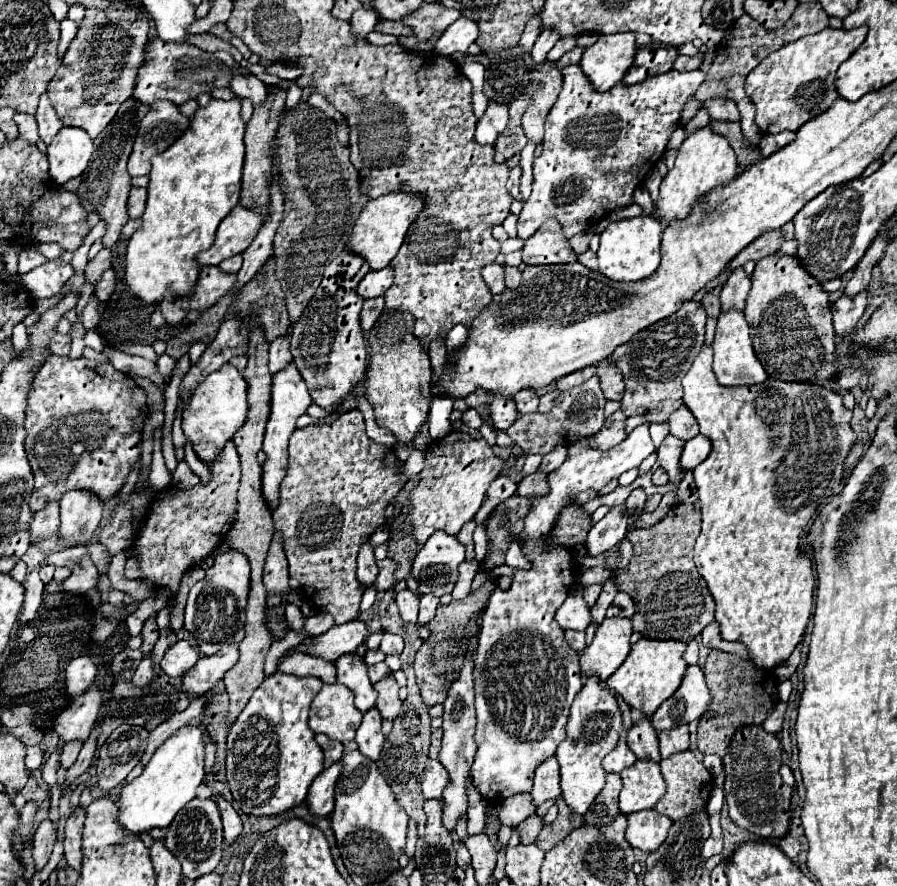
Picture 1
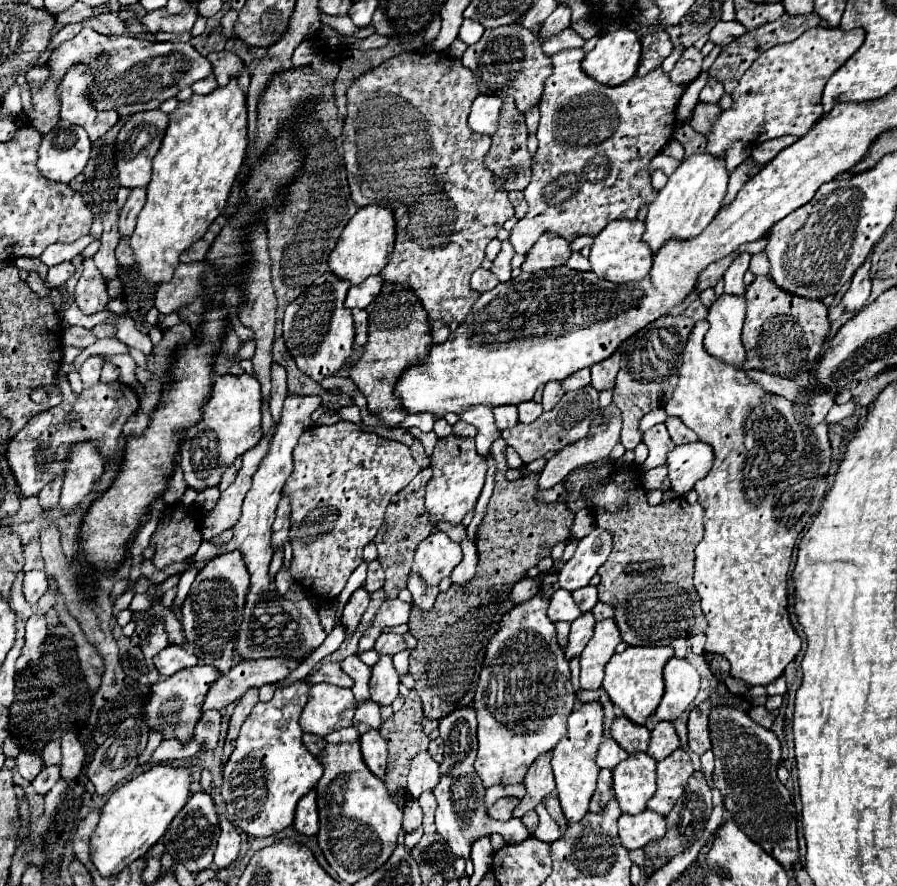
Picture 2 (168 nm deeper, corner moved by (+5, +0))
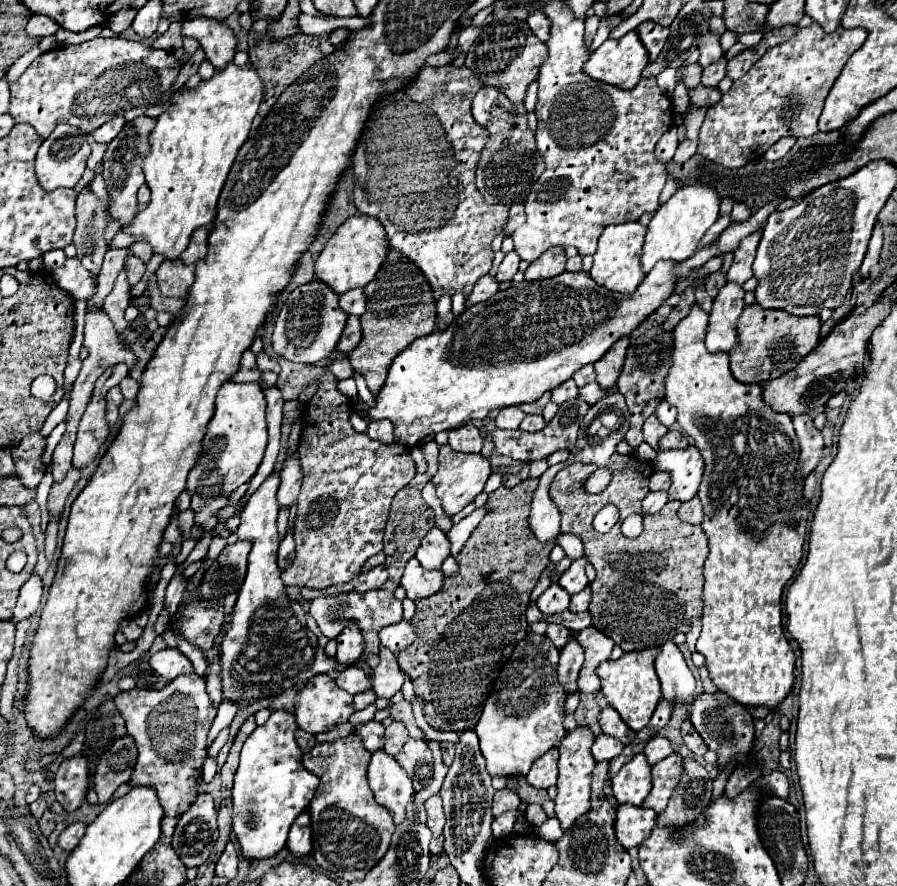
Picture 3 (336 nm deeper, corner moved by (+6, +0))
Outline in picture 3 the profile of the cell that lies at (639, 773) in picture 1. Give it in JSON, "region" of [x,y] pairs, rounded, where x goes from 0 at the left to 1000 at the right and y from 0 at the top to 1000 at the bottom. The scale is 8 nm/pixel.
{"region":[[[717,850],[708,852],[681,879],[683,897],[690,906],[715,909],[726,893],[726,863]]]}

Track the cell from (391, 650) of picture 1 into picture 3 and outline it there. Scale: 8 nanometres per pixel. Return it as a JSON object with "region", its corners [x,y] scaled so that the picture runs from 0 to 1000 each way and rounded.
{"region":[[[447,701],[447,703],[429,708],[423,714],[423,721],[425,721],[425,728],[431,730],[436,737],[445,737],[447,733],[456,730],[463,723],[463,712],[460,712],[458,703]]]}

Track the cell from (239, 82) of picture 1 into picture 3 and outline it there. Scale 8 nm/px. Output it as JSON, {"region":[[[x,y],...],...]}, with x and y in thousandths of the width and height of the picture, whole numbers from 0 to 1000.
{"region":[[[217,19],[204,26],[204,40],[215,42],[229,55],[231,67],[240,78],[251,78],[253,71],[260,69],[262,62],[262,40],[255,30],[246,28],[233,19]]]}

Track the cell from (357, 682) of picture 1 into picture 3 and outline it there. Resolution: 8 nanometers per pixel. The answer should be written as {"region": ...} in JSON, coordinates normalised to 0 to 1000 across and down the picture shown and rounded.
{"region":[[[409,814],[396,821],[396,827],[402,832],[407,845],[418,848],[418,845],[427,845],[427,827],[429,827],[429,818],[425,814]]]}

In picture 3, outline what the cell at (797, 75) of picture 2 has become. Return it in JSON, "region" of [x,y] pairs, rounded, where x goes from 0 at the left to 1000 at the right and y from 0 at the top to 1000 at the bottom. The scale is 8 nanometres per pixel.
{"region":[[[906,26],[893,33],[884,46],[880,44],[855,58],[826,89],[817,91],[817,98],[806,105],[799,119],[788,123],[777,173],[810,191],[822,191],[851,177],[851,170],[871,155],[911,150],[911,134],[926,96],[964,44],[967,35],[958,30],[933,30],[929,37],[920,37],[915,28]]]}

